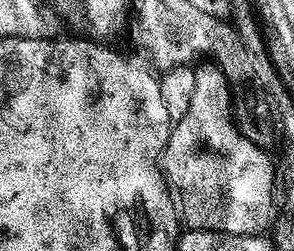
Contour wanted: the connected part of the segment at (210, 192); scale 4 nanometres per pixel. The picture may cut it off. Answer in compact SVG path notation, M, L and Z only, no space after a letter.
M219 68L215 69L198 69L194 74L196 87L192 87L192 104L188 106L188 111L184 115L184 119L173 122L170 130L170 138L162 151L160 164L162 166L162 176L166 179L166 187L170 191L170 198L174 201L174 208L178 210L178 215L181 224L186 229L211 229L217 233L235 233L236 235L244 235L249 233L251 235L261 234L263 231L271 228L272 222L275 220L274 216L274 183L276 187L276 165L265 152L267 151L263 146L250 142L239 129L239 126L233 121L230 122L230 111L227 108L228 97L226 95L226 87L228 88L228 81L223 76Z

